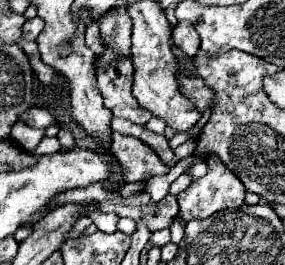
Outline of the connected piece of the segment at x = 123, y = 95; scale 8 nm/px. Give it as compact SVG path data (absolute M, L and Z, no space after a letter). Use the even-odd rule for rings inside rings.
M106 42L104 46L104 58L96 56L96 80L100 94L104 98L104 106L112 110L118 118L128 118L140 126L144 126L152 114L144 110L138 100L132 96L132 60L128 56L118 56Z

